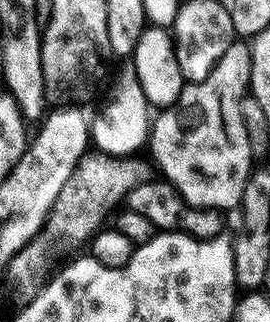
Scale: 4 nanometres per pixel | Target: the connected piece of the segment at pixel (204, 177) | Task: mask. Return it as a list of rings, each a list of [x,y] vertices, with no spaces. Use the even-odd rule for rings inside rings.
[[[236,39],[217,59],[213,71],[205,79],[184,84],[175,104],[167,106],[152,120],[149,134],[149,150],[155,156],[164,178],[170,181],[188,204],[198,209],[240,208],[247,180],[251,177],[253,150],[247,134],[247,119],[243,113],[243,103],[251,88],[251,47],[246,40]]]

